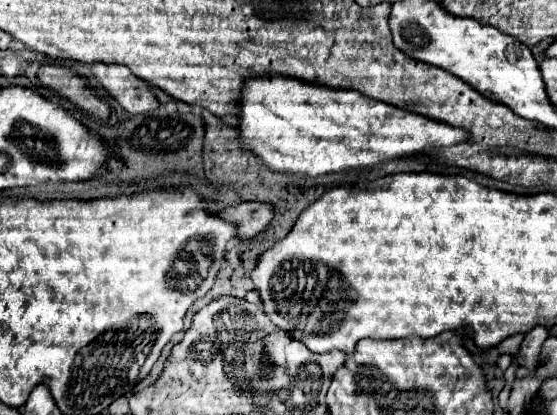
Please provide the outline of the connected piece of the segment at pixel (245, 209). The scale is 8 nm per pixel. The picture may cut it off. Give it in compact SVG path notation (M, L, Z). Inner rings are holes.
M241 201L239 205L217 211L217 215L223 217L225 221L237 223L239 225L239 237L249 239L249 237L255 237L259 231L263 231L271 223L275 209L271 203Z

